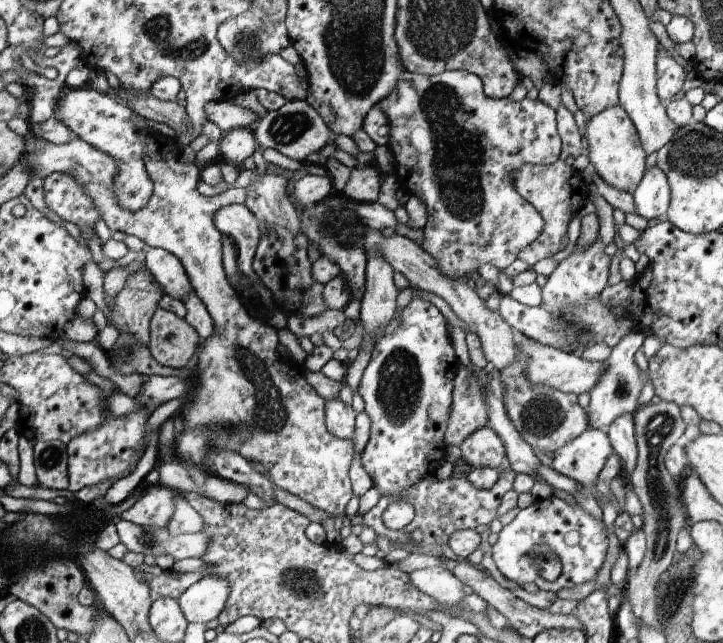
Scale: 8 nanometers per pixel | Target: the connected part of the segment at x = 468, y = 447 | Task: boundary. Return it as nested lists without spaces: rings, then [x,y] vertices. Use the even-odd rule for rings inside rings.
[[[490,427],[476,430],[460,444],[462,460],[472,468],[497,468],[506,457],[504,440]]]

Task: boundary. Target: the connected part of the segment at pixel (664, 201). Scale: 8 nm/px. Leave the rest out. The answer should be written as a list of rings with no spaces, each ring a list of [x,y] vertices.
[[[658,165],[646,170],[638,188],[633,192],[636,212],[650,224],[655,218],[666,214],[670,197],[668,178]]]

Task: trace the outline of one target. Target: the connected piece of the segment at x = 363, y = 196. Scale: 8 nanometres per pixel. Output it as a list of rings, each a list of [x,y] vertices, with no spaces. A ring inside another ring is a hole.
[[[372,164],[366,168],[351,170],[350,180],[343,190],[344,197],[351,202],[376,203],[380,196],[381,172]]]

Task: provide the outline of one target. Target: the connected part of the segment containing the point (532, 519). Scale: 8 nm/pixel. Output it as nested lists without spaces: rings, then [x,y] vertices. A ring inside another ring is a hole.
[[[552,494],[546,499],[535,500],[530,506],[520,510],[510,524],[503,526],[491,552],[496,568],[506,580],[516,582],[521,587],[524,584],[536,584],[540,590],[557,593],[562,588],[574,588],[590,582],[602,568],[608,546],[608,528],[603,520],[596,520],[592,514],[584,512],[581,505],[572,506]],[[540,544],[550,546],[560,560],[560,576],[553,581],[542,577],[530,562],[530,552]]]

